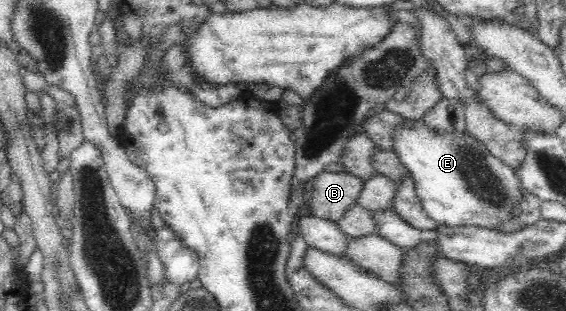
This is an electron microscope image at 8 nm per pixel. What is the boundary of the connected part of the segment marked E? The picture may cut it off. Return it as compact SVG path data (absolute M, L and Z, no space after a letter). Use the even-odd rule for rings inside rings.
M411 121L407 127L397 128L394 135L394 151L401 163L409 169L411 178L415 181L415 191L421 199L424 212L439 227L455 229L460 227L477 227L495 229L509 223L515 211L519 209L523 200L520 180L512 166L501 162L492 156L481 142L471 135L439 135L425 127L423 121Z

